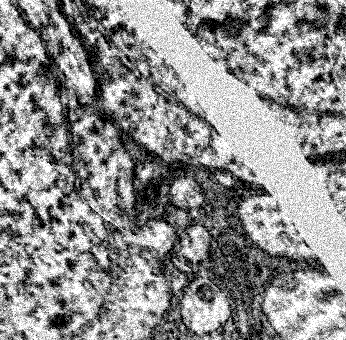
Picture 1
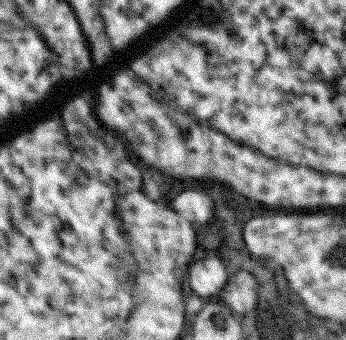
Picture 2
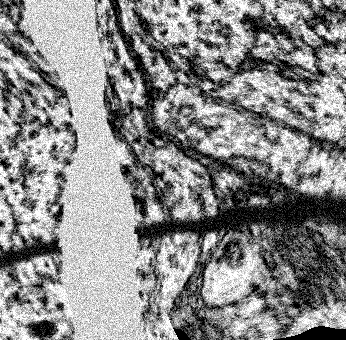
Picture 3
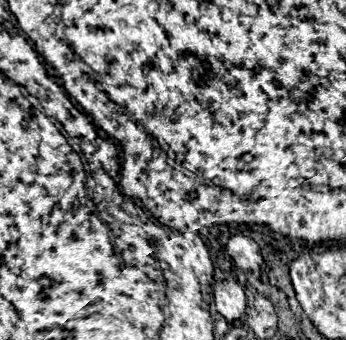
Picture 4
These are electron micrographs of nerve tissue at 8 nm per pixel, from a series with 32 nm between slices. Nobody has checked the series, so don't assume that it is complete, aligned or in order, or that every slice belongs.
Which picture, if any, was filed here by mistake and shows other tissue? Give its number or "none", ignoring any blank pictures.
none

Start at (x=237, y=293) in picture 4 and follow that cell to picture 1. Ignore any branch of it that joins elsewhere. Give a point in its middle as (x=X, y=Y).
(x=155, y=239)

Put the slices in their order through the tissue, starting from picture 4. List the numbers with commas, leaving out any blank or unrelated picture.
4, 2, 3, 1

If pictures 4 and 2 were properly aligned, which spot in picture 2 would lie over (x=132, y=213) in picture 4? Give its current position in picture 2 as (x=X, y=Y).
(x=109, y=145)

